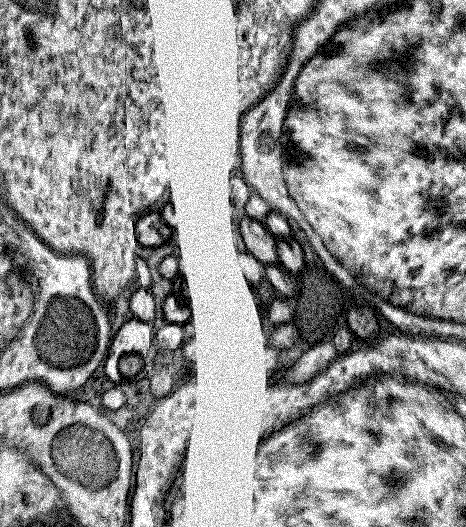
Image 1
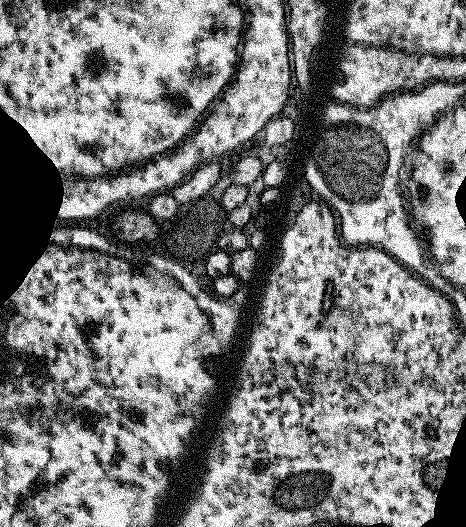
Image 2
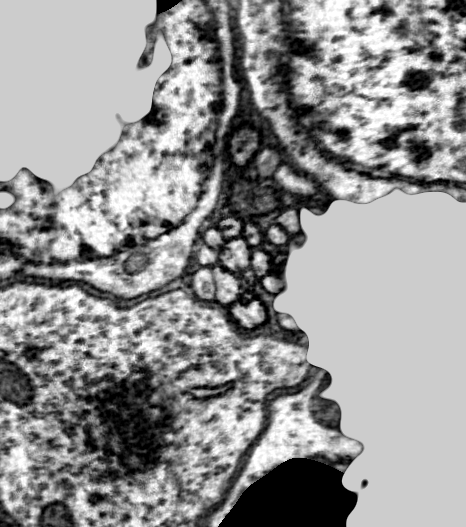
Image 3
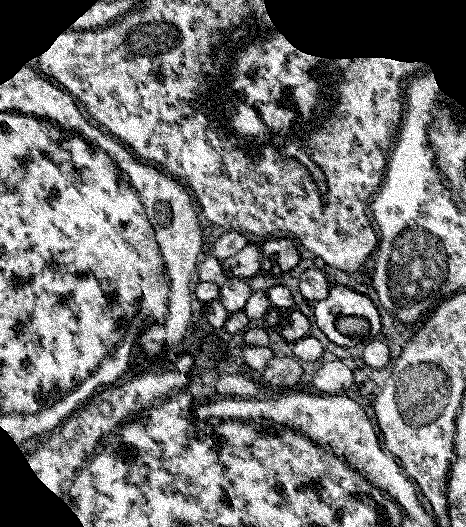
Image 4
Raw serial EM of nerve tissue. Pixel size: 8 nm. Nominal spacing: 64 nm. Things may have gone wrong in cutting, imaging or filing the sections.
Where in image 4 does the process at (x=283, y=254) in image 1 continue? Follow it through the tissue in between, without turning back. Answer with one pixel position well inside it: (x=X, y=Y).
(x=215, y=313)

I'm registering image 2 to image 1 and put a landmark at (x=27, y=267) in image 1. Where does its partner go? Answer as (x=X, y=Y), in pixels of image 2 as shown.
(x=406, y=225)

